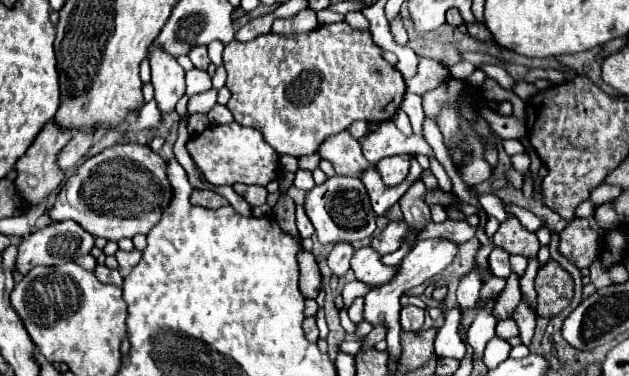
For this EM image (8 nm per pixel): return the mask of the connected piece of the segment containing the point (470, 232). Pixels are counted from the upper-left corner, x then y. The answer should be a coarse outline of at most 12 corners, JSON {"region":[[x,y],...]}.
{"region":[[447,219],[429,223],[419,239],[451,237],[465,243],[477,235],[479,227]]}

